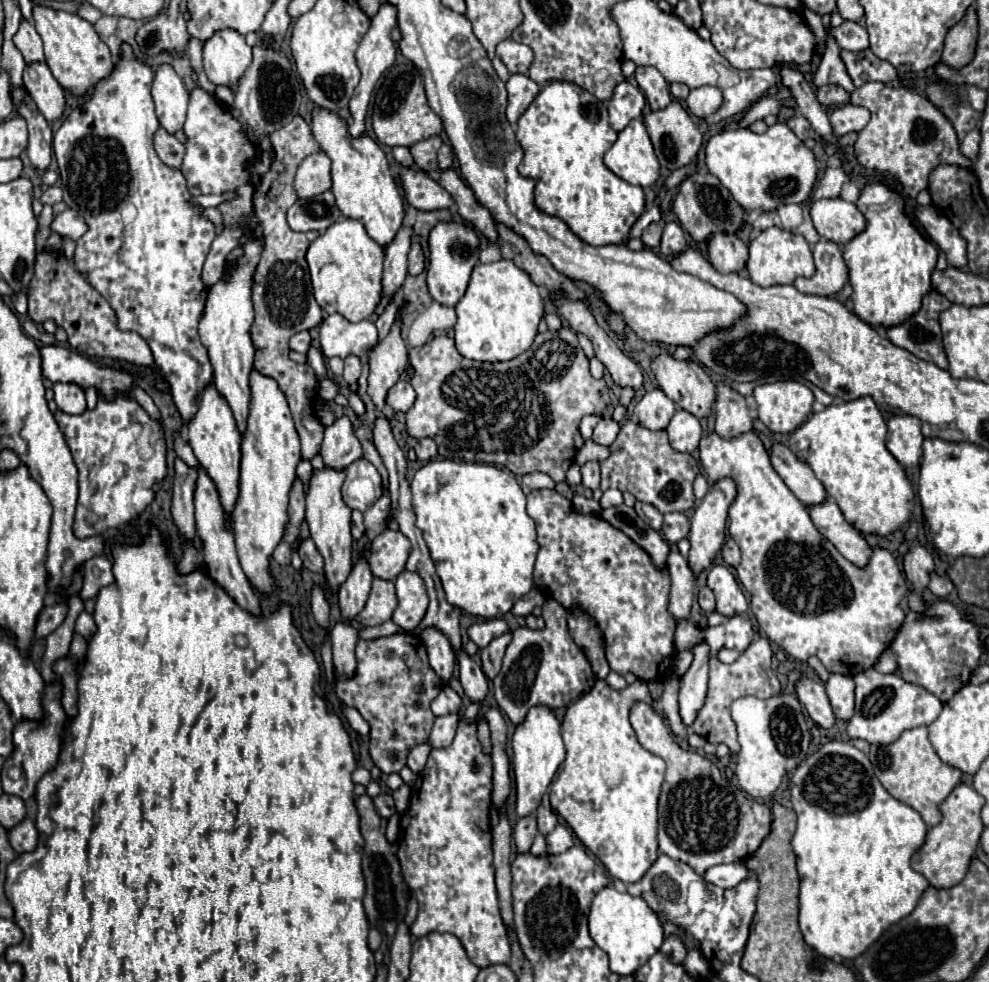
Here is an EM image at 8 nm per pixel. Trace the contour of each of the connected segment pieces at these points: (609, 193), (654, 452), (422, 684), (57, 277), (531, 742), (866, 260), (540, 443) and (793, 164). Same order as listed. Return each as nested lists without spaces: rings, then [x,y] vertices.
[[[552,80],[548,82],[528,110],[520,116],[516,128],[516,140],[524,148],[524,160],[518,169],[522,176],[536,180],[534,200],[536,206],[560,220],[564,220],[570,230],[590,246],[604,246],[604,244],[622,244],[634,226],[634,222],[644,212],[644,192],[640,186],[632,186],[618,178],[612,170],[604,166],[606,150],[616,142],[616,132],[610,128],[608,110],[604,102],[600,102],[594,94],[586,92],[584,88],[576,86],[574,82]]]
[[[628,420],[620,428],[618,438],[612,442],[610,452],[610,458],[600,462],[600,489],[603,492],[609,488],[618,488],[622,492],[628,490],[636,496],[636,500],[656,506],[662,514],[686,512],[694,506],[692,480],[698,474],[698,462],[690,454],[676,452],[668,444],[666,430],[652,432]]]
[[[392,634],[376,640],[358,640],[358,670],[354,678],[336,678],[336,694],[346,706],[354,706],[370,724],[370,758],[382,774],[400,772],[410,748],[428,740],[434,724],[430,702],[442,690],[442,680],[430,668],[424,642],[414,634]]]
[[[42,250],[36,260],[36,272],[30,282],[28,316],[34,322],[54,320],[68,334],[68,342],[84,356],[118,358],[138,366],[154,366],[152,352],[144,338],[136,332],[124,332],[116,326],[116,312],[108,302],[90,286],[88,278],[76,270],[74,258],[66,258],[62,250]]]
[[[542,706],[532,708],[526,720],[520,726],[516,726],[516,732],[512,736],[512,748],[514,748],[512,766],[514,766],[514,784],[516,784],[516,816],[518,818],[536,816],[540,800],[566,756],[564,742],[560,738],[560,724],[554,712]]]
[[[868,182],[862,188],[856,206],[866,218],[866,228],[842,246],[844,260],[850,268],[850,286],[854,290],[854,294],[852,294],[854,314],[870,324],[878,324],[884,328],[896,326],[920,308],[922,296],[928,294],[928,290],[932,288],[930,276],[936,268],[939,250],[933,242],[918,232],[918,228],[912,224],[912,220],[906,214],[902,194],[898,194],[890,186],[886,186],[882,182]]]
[[[562,326],[560,330],[556,332],[544,332],[544,334],[538,334],[534,344],[522,352],[520,356],[508,360],[508,362],[496,362],[496,364],[490,364],[490,362],[476,362],[476,360],[468,360],[464,358],[456,346],[454,346],[454,340],[448,338],[448,336],[436,336],[434,340],[426,342],[424,346],[418,346],[418,348],[410,348],[408,350],[408,358],[410,358],[410,366],[414,370],[412,378],[410,378],[410,384],[414,386],[416,390],[416,402],[414,406],[406,412],[406,432],[408,436],[420,440],[420,438],[432,438],[436,444],[438,444],[438,452],[440,456],[448,458],[448,460],[460,460],[460,462],[478,462],[478,464],[494,464],[494,466],[504,466],[508,468],[514,476],[522,478],[524,474],[530,474],[530,472],[544,472],[548,474],[554,482],[564,482],[566,480],[566,472],[568,468],[572,466],[574,462],[574,454],[576,454],[576,448],[574,448],[574,434],[578,432],[578,426],[580,426],[580,420],[588,414],[602,414],[606,410],[606,406],[610,404],[610,390],[606,386],[606,380],[604,378],[594,378],[590,374],[590,368],[588,368],[588,358],[584,354],[584,350],[580,348],[578,344],[578,338],[576,338],[576,332],[572,332],[568,326]]]
[[[776,122],[764,134],[756,134],[750,128],[724,130],[708,140],[704,152],[708,172],[714,174],[746,210],[772,210],[780,204],[800,204],[810,196],[818,176],[812,150],[808,150],[784,122]]]

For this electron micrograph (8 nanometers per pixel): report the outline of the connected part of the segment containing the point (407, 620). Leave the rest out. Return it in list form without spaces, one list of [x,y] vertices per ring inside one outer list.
[[[404,570],[394,584],[396,584],[398,608],[392,614],[392,622],[404,628],[406,632],[412,632],[424,618],[424,612],[428,608],[428,594],[424,580],[416,572]]]

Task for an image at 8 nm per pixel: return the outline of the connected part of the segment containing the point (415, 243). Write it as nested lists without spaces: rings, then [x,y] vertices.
[[[414,234],[412,236],[412,248],[408,254],[408,274],[418,276],[424,270],[424,266],[426,266],[426,260],[424,260],[424,252],[420,246],[420,238]]]

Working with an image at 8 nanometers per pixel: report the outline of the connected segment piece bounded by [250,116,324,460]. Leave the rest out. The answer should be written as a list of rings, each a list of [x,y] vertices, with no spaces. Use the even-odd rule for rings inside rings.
[[[296,116],[290,124],[270,134],[270,142],[276,150],[276,158],[272,168],[262,176],[260,186],[254,192],[254,214],[258,218],[258,226],[252,232],[254,240],[264,244],[260,262],[252,276],[252,304],[254,304],[254,324],[250,328],[250,338],[256,348],[254,370],[274,378],[284,392],[288,406],[292,410],[292,418],[296,422],[296,432],[302,442],[302,460],[312,460],[318,456],[324,426],[314,416],[314,398],[316,398],[316,374],[308,364],[298,364],[288,358],[288,338],[300,330],[310,330],[322,322],[322,308],[314,300],[306,250],[318,238],[318,232],[294,232],[286,222],[286,210],[298,200],[294,190],[294,176],[298,164],[308,156],[320,150],[316,138],[312,136],[310,126],[304,118]]]

